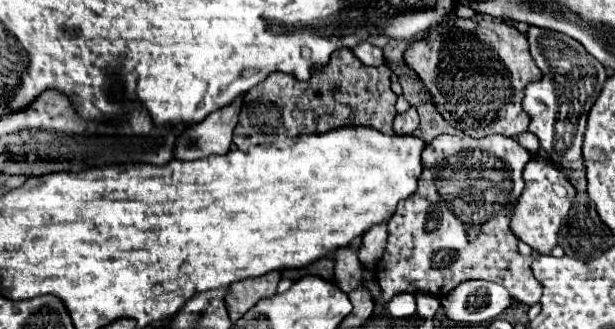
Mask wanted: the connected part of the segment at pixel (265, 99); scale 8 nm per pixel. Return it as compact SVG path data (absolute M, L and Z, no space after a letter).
M338 49L330 55L328 65L322 69L314 69L308 81L294 81L294 77L276 71L270 73L262 83L250 89L250 93L244 95L242 111L238 117L238 125L234 129L234 145L240 151L248 151L252 145L262 145L268 141L276 141L282 137L294 137L294 135L304 135L304 133L328 133L338 127L346 125L366 125L374 127L384 135L396 135L392 129L392 121L396 117L396 95L390 89L390 75L392 71L386 65L380 67L366 67L360 59L354 57L350 49Z

